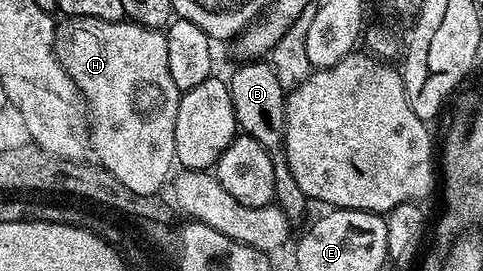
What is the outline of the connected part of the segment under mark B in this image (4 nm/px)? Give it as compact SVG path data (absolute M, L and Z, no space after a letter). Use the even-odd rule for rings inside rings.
M247 60L232 72L229 77L231 99L235 112L235 125L242 133L247 134L257 144L261 144L271 153L275 165L275 202L279 209L286 210L288 215L303 214L309 207L309 200L301 188L297 188L297 180L293 180L293 172L289 172L287 156L283 153L283 129L285 128L285 112L287 111L287 94L277 80L277 72L267 60Z

